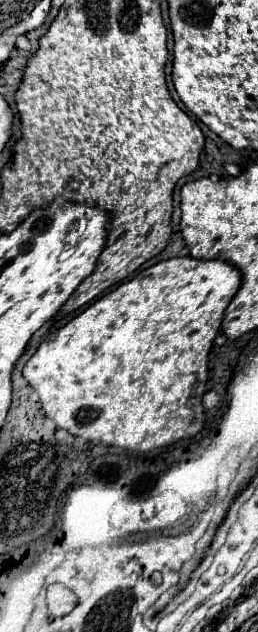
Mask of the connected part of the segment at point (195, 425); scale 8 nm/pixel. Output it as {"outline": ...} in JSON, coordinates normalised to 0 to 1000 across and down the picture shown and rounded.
{"outline":[[[682,407],[682,410],[620,413],[620,416],[543,429],[519,441],[473,448],[442,460],[411,464],[403,470],[364,476],[333,492],[295,498],[271,511],[256,511],[225,524],[209,540],[171,540],[147,549],[147,555],[93,578],[85,590],[93,590],[101,603],[132,612],[132,619],[147,622],[155,641],[163,641],[178,660],[194,660],[217,669],[217,676],[264,679],[287,688],[326,691],[341,698],[380,698],[380,701],[411,701],[411,704],[442,704],[442,707],[473,707],[473,710],[589,714],[589,710],[651,707],[713,691],[752,691],[760,685],[783,682],[791,666],[798,666],[798,653],[783,644],[783,625],[798,622],[798,606],[806,606],[806,562],[814,562],[822,543],[853,524],[860,498],[868,498],[884,479],[899,476],[899,470],[915,467],[922,454],[930,454],[930,429],[876,413],[853,413],[853,410],[775,413],[775,410],[744,410],[744,407]]]}

